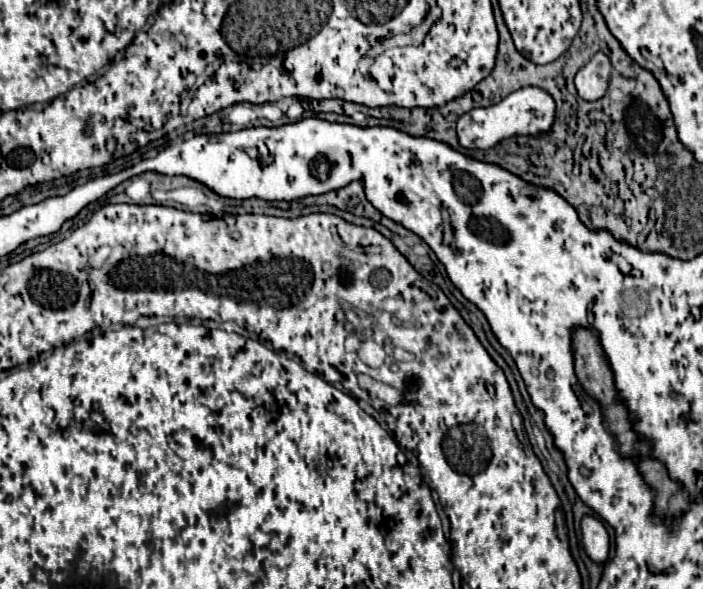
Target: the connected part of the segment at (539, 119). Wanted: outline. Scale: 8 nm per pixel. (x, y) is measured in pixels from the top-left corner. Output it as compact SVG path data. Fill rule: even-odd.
M521 88L513 94L509 94L507 98L503 98L499 104L489 106L489 108L475 108L467 114L463 114L457 122L457 134L459 134L459 142L465 148L491 148L497 142L501 142L503 138L509 136L539 136L541 132L549 130L555 118L555 102L553 98L539 90L539 88Z

